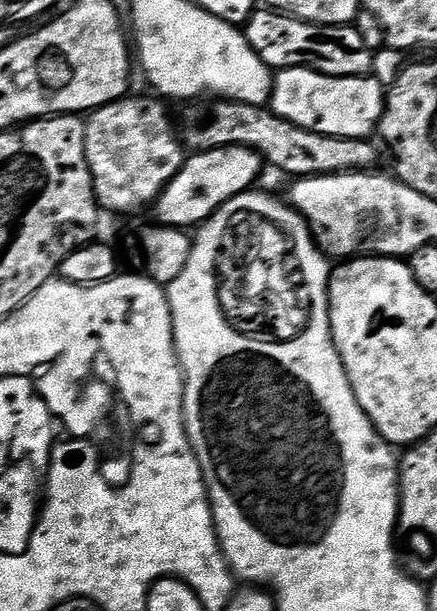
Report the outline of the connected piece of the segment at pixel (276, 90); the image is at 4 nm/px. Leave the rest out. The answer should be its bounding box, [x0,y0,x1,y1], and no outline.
[268,66,386,140]

